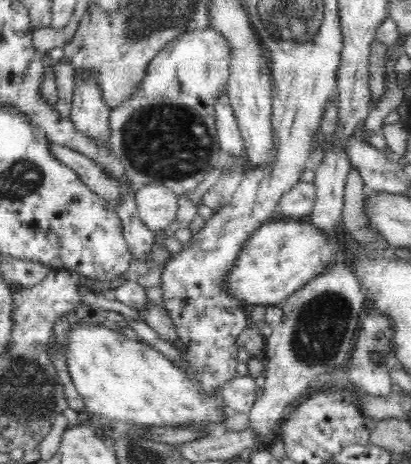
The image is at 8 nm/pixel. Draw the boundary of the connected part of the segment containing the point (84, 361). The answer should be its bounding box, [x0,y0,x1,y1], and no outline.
[67,324,228,437]

